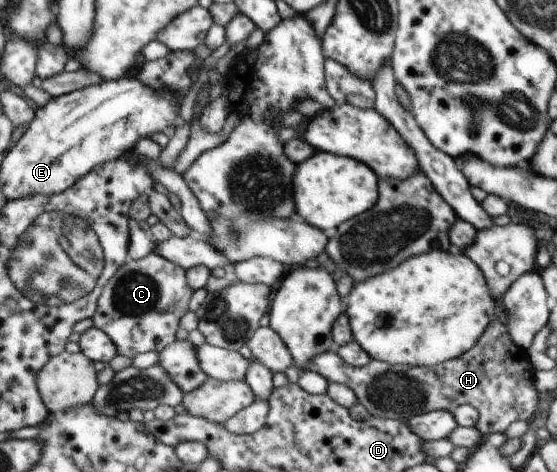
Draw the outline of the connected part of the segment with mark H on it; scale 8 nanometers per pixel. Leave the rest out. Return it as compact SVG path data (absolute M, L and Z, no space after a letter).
M500 319L493 321L481 335L481 339L461 357L444 361L436 366L403 366L370 359L363 367L347 365L334 350L316 355L316 358L306 368L322 375L329 382L337 382L351 388L357 396L358 402L368 409L375 417L385 419L411 419L416 415L435 410L450 411L452 414L459 405L468 403L477 409L480 415L478 429L482 435L504 433L515 421L531 421L537 413L537 405L541 403L535 383L535 369L529 361L528 350L520 348L510 337L507 326Z

